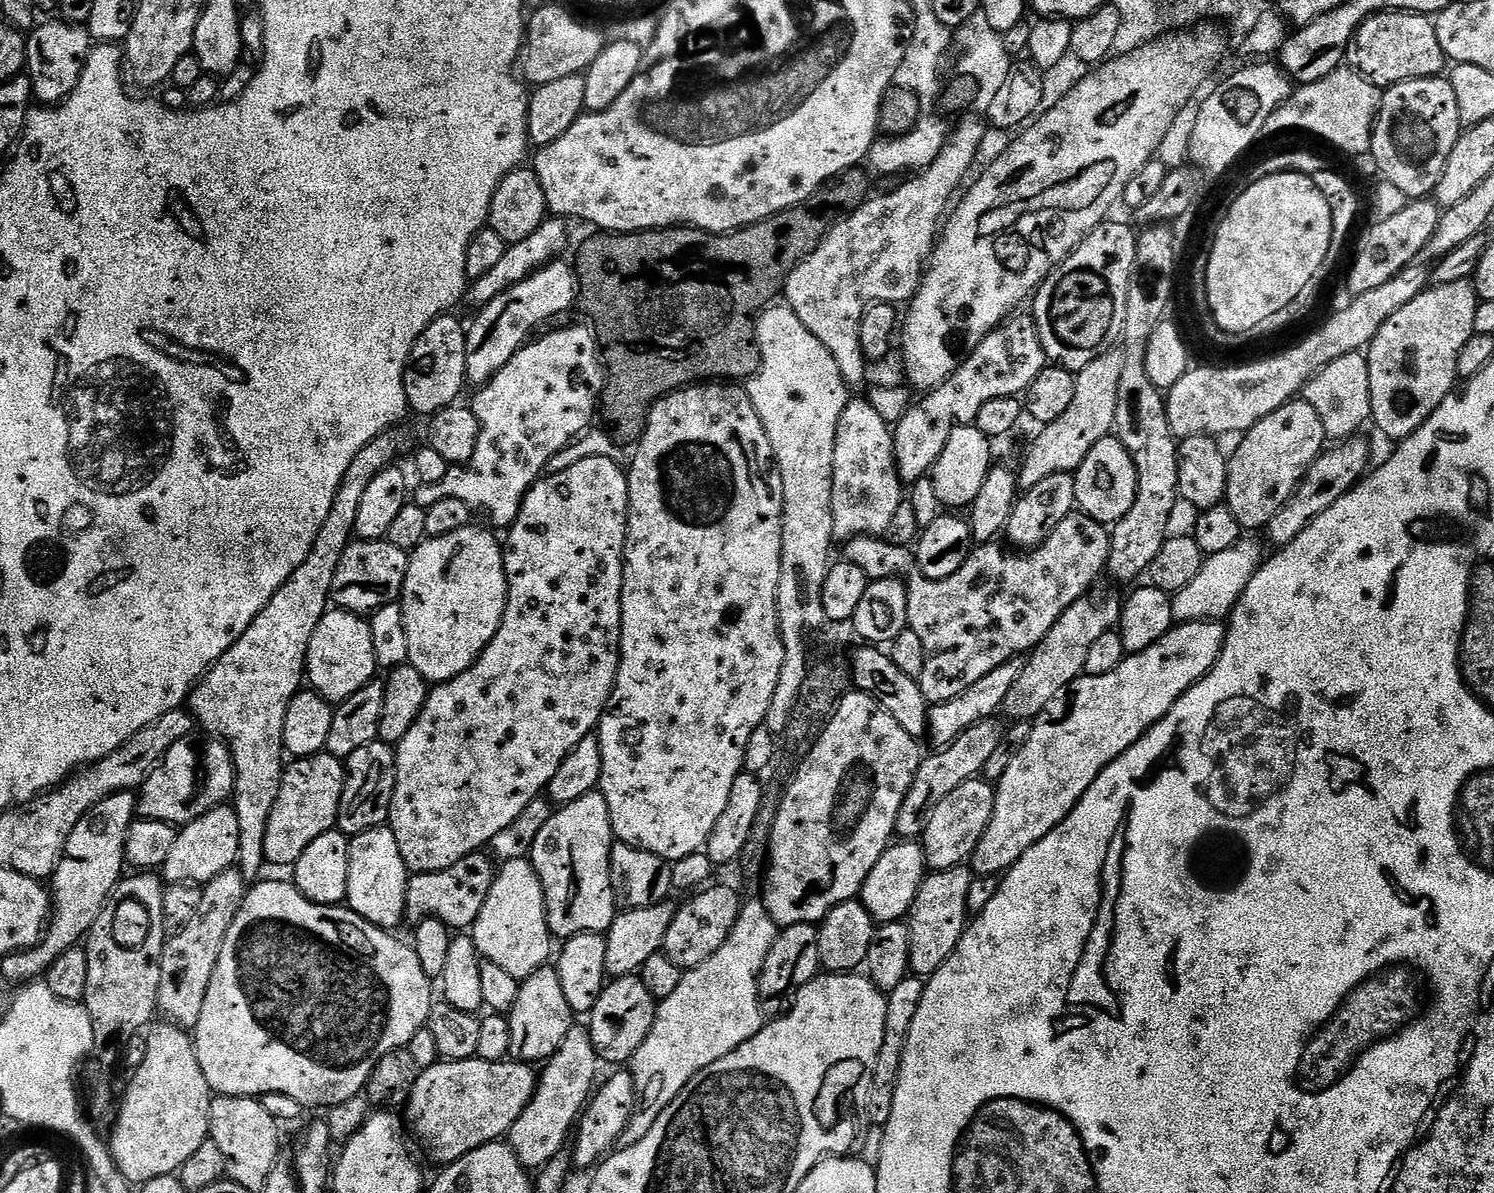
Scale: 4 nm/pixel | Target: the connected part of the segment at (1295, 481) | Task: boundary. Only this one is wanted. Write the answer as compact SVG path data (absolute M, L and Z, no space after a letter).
M1303 398L1289 400L1239 437L1240 445L1228 461L1226 503L1241 529L1267 529L1270 518L1278 514L1286 498L1300 485L1308 467L1325 451L1324 439L1324 425L1317 411Z

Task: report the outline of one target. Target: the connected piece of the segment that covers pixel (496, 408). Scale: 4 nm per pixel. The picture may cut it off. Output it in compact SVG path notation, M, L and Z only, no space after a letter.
M576 324L573 328L548 332L541 340L533 339L525 343L514 354L514 358L510 358L510 362L506 362L506 366L502 366L502 370L498 370L498 374L494 374L494 378L490 378L477 391L480 393L470 401L470 407L476 416L480 433L474 446L474 454L464 470L468 472L449 470L442 482L415 489L414 502L419 508L428 508L434 502L449 496L466 502L473 510L481 508L485 518L493 524L493 529L507 530L512 527L524 495L540 479L550 458L589 431L591 424L588 423L595 412L597 415L598 401L604 390L606 368L603 363L600 365L600 348L596 345L595 336L597 333L591 327L588 328Z

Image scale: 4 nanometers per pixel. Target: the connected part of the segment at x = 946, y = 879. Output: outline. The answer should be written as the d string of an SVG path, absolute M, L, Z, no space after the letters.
M964 866L925 875L906 917L911 975L921 978L933 976L958 946L970 916L966 906L966 890L970 890L973 878L973 873Z

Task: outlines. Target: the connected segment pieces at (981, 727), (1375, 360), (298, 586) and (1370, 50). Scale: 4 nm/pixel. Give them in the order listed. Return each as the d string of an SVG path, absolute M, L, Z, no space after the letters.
M989 718L970 726L954 742L943 745L933 756L925 755L920 761L918 770L914 774L914 782L910 782L910 790L902 798L902 804L896 818L895 835L905 841L912 842L923 837L924 823L932 813L932 808L946 798L953 790L958 790L968 780L977 779L981 775L984 765L988 762L990 754L998 750L1000 744L1005 743L1006 728L999 724L999 719Z
M1472 280L1450 282L1447 286L1429 286L1414 302L1406 302L1398 314L1386 318L1382 330L1366 349L1369 364L1369 398L1372 403L1371 423L1392 442L1406 439L1457 387L1458 354L1474 332L1474 310L1478 303L1476 285Z
M388 438L372 441L356 455L354 462L350 462L350 470L346 470L346 474L338 486L334 506L330 506L330 514L326 514L326 522L322 522L316 541L312 544L312 549L308 551L308 557L298 565L294 574L290 574L288 581L276 591L274 598L270 598L270 602L256 615L254 622L250 622L247 630L225 650L216 663L200 677L198 683L191 689L190 715L193 721L199 727L201 724L208 731L205 733L209 737L220 740L228 747L228 752L232 755L232 764L236 768L234 807L238 820L238 842L240 843L238 868L245 877L251 878L256 875L259 877L261 875L261 873L259 874L260 864L265 863L266 822L276 797L276 786L282 775L280 727L284 721L284 711L289 700L301 691L302 681L306 676L304 660L308 657L308 643L312 637L312 631L324 617L340 555L350 542L350 537L356 527L360 495L366 490L368 483L392 463L392 444Z
M1378 12L1360 24L1359 30L1348 44L1346 64L1362 78L1369 80L1375 88L1387 90L1402 82L1439 77L1443 73L1440 71L1444 64L1446 65L1446 57L1438 42L1435 23L1427 15L1418 12Z

